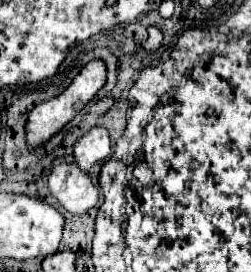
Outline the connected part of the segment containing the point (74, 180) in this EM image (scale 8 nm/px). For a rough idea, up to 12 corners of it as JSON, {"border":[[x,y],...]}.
{"border":[[60,163],[50,193],[72,215],[96,207],[100,193],[74,163]]}

